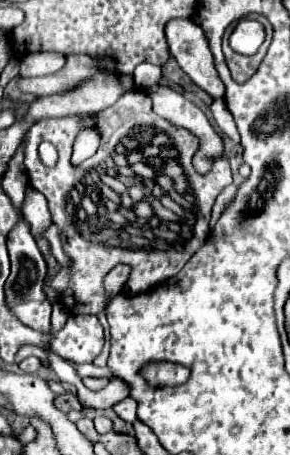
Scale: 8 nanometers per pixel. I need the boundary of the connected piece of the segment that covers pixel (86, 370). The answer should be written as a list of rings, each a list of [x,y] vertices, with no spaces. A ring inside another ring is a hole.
[[[75,364],[75,370],[81,378],[85,378],[85,376],[107,376],[107,378],[111,378],[109,368],[95,368],[93,364]]]

